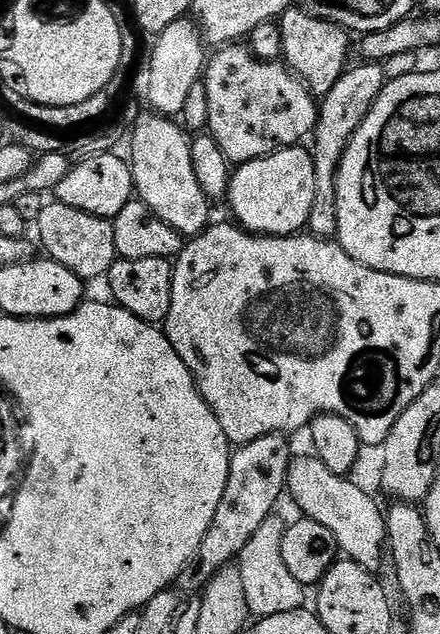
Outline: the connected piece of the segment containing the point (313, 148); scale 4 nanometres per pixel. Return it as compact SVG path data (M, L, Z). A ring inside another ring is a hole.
M358 63L358 66L347 68L340 79L336 79L336 83L332 87L332 91L328 91L326 97L321 98L320 112L318 121L314 124L312 134L312 142L309 146L310 154L314 160L316 167L316 195L312 198L312 215L308 215L308 223L306 229L311 237L325 237L327 239L337 238L338 235L338 165L342 162L342 156L348 146L350 140L356 135L356 131L360 127L360 123L364 123L364 119L368 115L368 111L372 111L372 107L376 103L376 99L380 95L380 91L387 83L387 76L383 66L378 63Z

